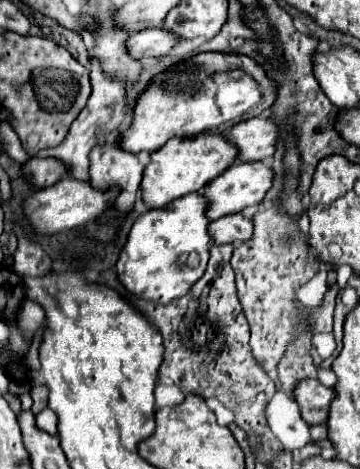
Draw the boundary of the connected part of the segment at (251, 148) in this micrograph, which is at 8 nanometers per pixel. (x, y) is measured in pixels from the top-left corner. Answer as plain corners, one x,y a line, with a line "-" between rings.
253,117
235,125
227,139
237,147
239,161
265,161
275,153
277,127
271,119

